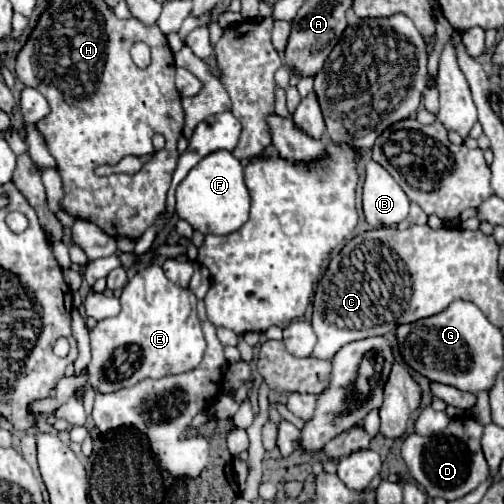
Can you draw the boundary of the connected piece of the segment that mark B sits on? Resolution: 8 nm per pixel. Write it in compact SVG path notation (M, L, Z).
M374 160L366 164L364 216L374 228L396 226L408 216L410 200L396 180Z

